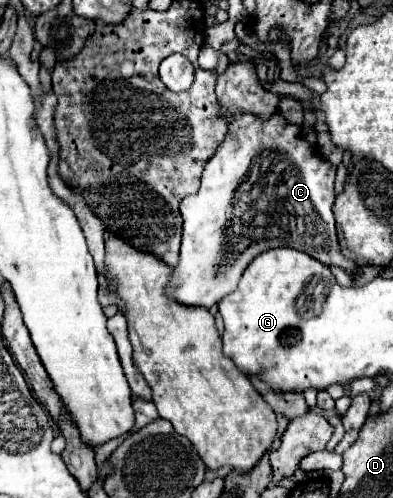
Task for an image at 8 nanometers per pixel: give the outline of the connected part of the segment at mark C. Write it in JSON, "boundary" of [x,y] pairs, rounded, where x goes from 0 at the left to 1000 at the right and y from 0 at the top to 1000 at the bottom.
{"boundary":[[[601,225],[585,241],[575,277],[519,329],[509,382],[463,402],[458,426],[468,438],[468,470],[458,530],[443,538],[427,590],[473,614],[534,618],[601,578],[616,546],[656,510],[712,494],[753,498],[830,534],[860,534],[880,550],[906,554],[916,546],[916,530],[870,510],[855,478],[845,430],[845,402],[855,394],[850,357],[855,333],[774,277],[774,261],[763,253],[728,245],[707,225],[682,241]]]}

